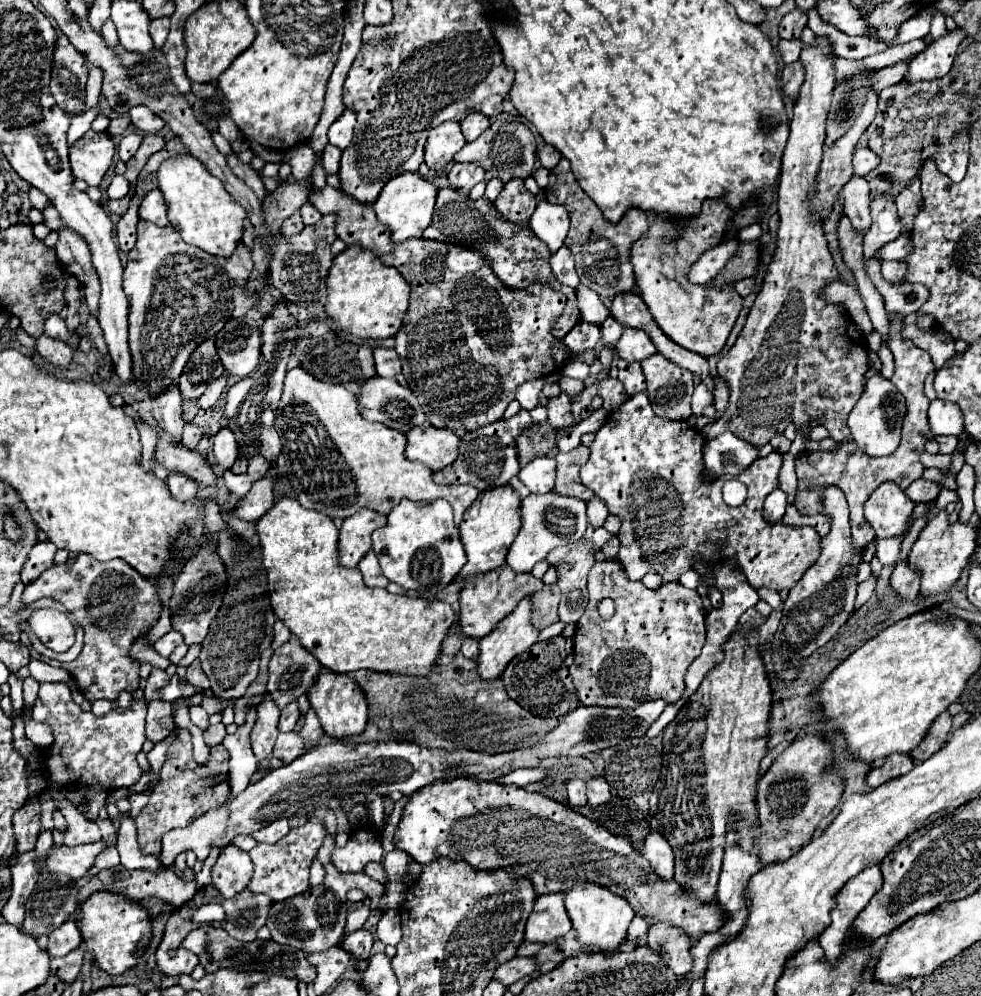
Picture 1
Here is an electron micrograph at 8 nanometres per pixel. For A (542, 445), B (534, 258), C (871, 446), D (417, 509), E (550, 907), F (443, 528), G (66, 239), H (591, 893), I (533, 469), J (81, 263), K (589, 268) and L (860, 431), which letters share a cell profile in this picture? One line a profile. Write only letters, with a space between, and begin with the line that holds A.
A
B
C L
D F
E
G J
H
I
K

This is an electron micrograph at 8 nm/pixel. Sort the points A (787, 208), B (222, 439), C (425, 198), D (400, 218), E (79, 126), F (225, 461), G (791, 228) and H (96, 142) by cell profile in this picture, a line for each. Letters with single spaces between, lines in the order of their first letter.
A G
B F
C D
E
H

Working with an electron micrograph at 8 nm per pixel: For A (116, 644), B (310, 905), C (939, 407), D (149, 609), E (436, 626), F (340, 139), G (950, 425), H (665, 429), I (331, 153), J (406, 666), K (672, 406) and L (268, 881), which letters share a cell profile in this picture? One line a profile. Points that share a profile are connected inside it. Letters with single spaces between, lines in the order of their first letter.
A D
B
C G
E J
F
H
I
K
L

